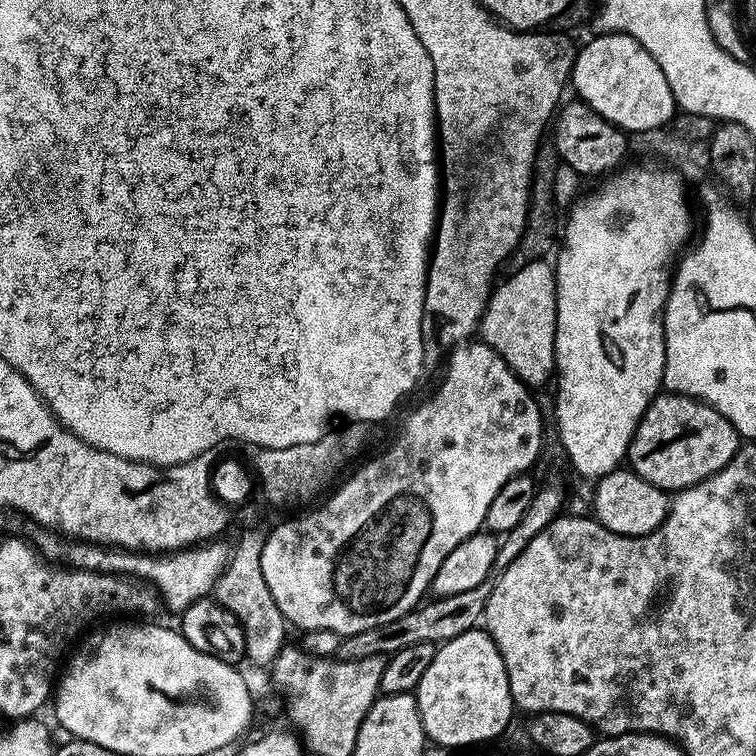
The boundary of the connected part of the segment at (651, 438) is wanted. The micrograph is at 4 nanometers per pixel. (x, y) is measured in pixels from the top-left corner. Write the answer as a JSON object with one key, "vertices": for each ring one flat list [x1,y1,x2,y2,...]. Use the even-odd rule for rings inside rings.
{"vertices":[[665,391,653,396,628,444,626,464,655,488,675,494,713,476,734,458,742,443,736,427,718,410,692,396]]}

